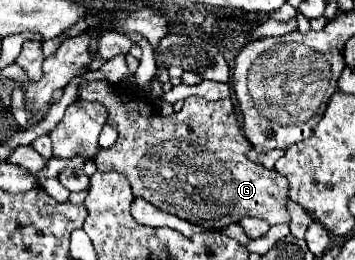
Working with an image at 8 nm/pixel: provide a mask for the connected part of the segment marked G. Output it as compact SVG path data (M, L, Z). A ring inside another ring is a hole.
M93 81L93 83L81 83L79 85L79 95L77 99L83 99L83 101L91 101L91 103L101 103L105 105L107 109L107 123L113 125L119 133L115 145L111 145L109 149L101 149L97 153L97 157L93 159L97 163L97 171L115 171L115 173L121 173L129 179L131 183L131 189L133 189L133 195L135 197L141 197L145 201L149 201L153 207L161 209L161 211L167 211L167 213L173 213L177 215L179 219L185 219L189 223L195 223L195 225L201 225L201 227L227 227L231 223L237 223L241 217L255 217L255 219L263 219L267 221L269 225L281 225L281 223L289 223L289 213L287 213L287 179L279 173L279 171L269 171L265 169L261 163L255 163L247 157L249 149L251 149L251 143L243 137L241 133L241 127L239 127L239 121L237 121L237 115L235 115L235 107L233 107L233 101L231 99L221 99L221 101L205 101L201 97L189 97L185 99L185 105L179 113L173 113L169 117L161 115L155 107L153 107L153 101L151 97L147 95L141 95L141 93L127 93L131 91L131 85L113 85L109 81Z

